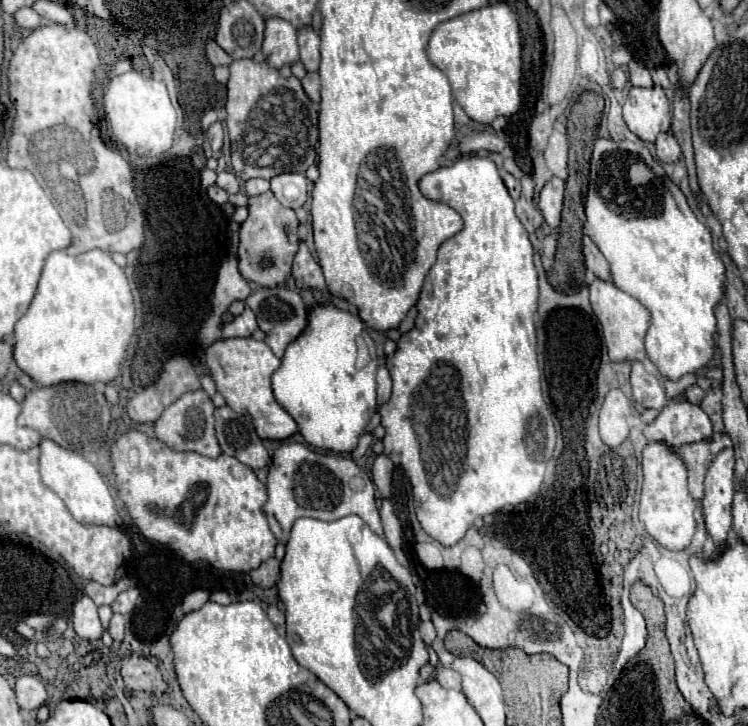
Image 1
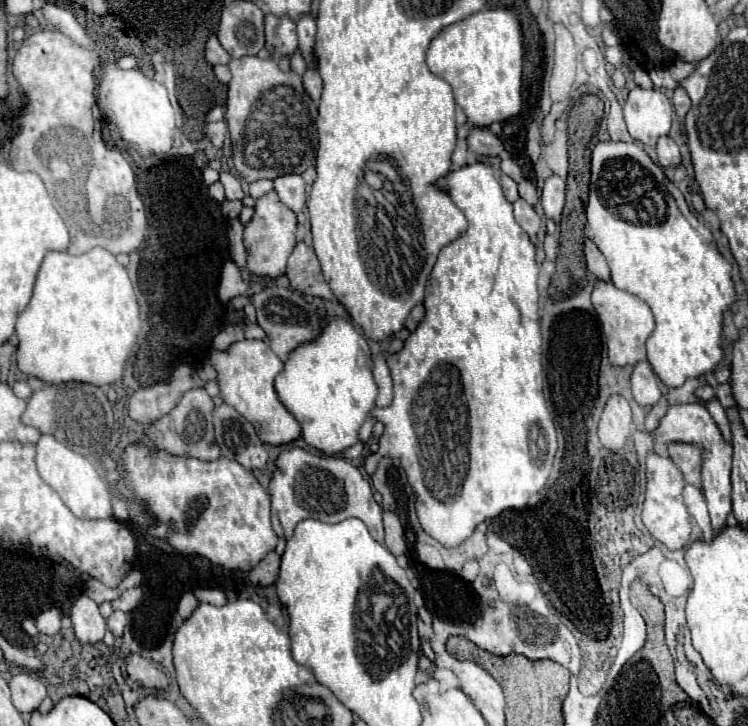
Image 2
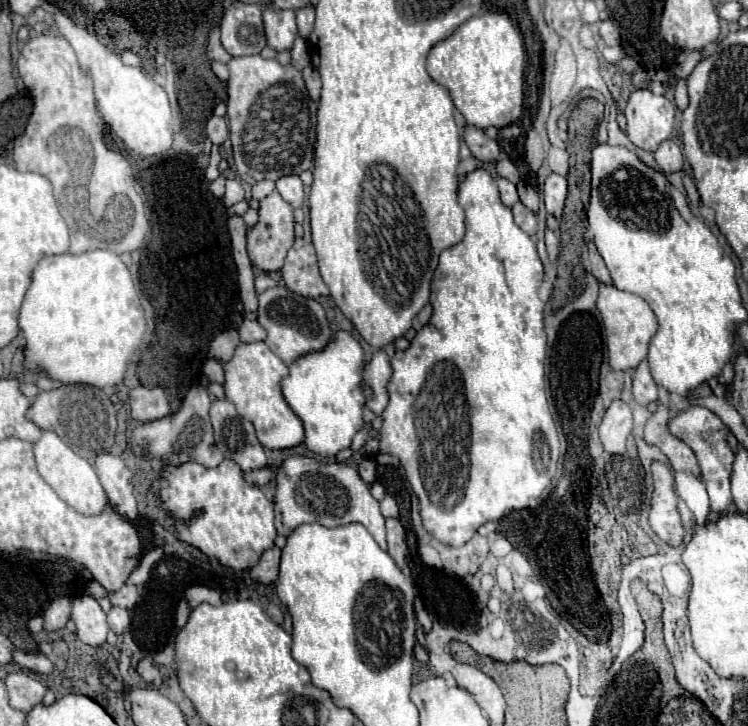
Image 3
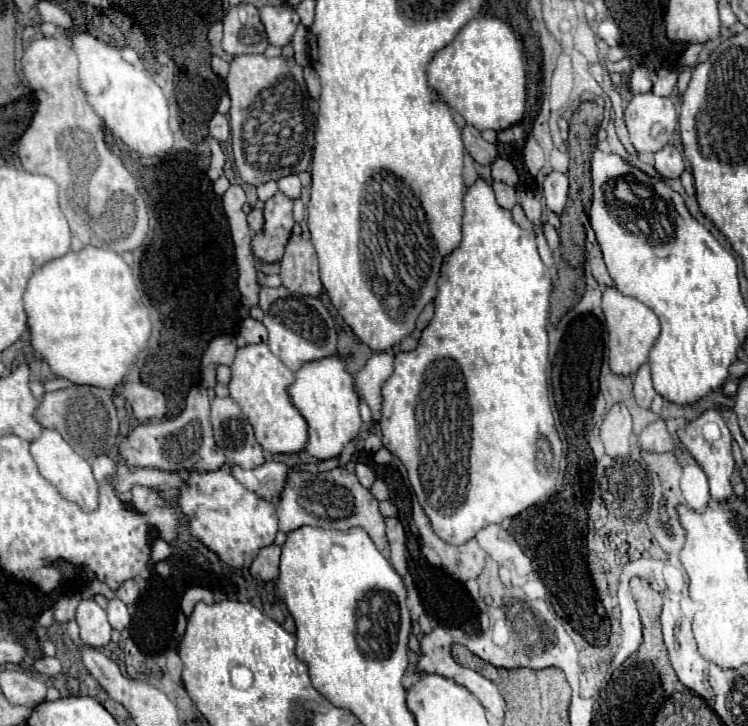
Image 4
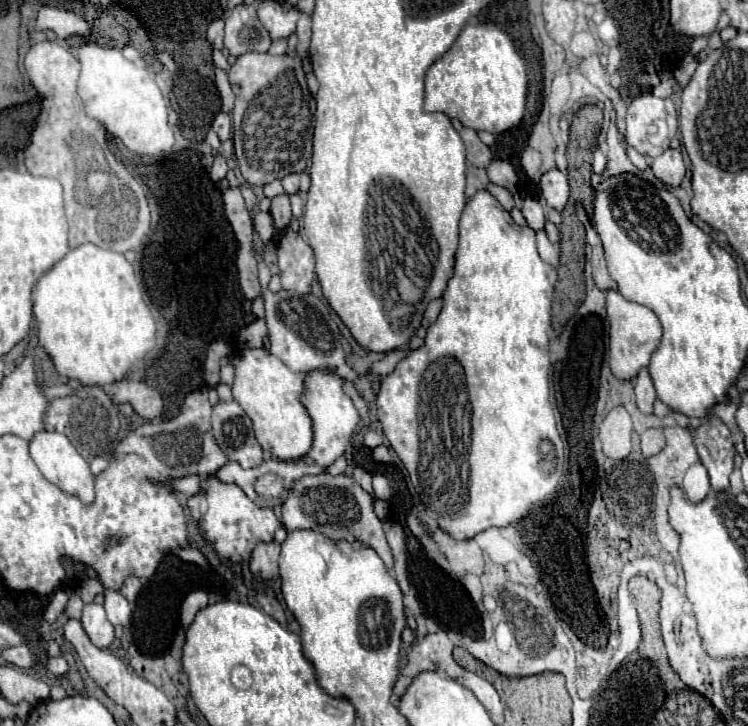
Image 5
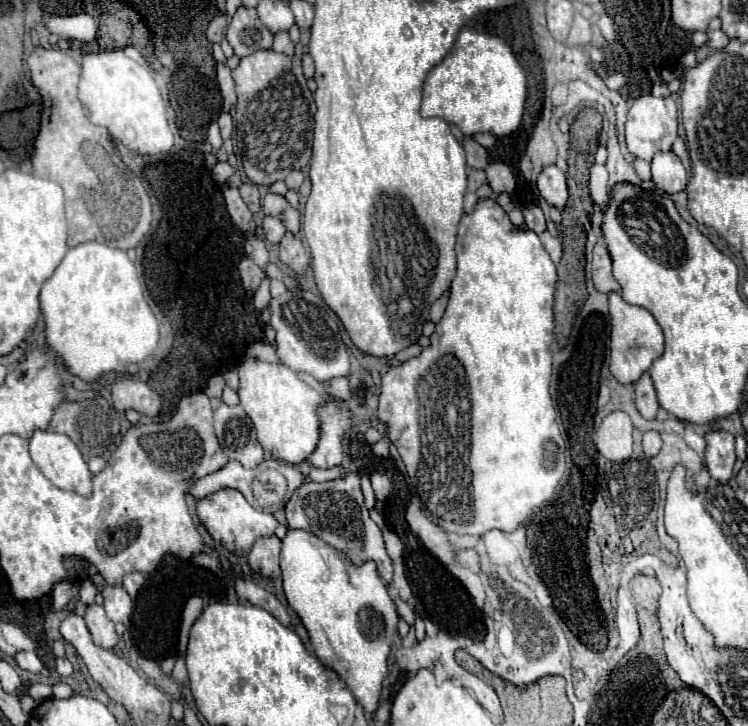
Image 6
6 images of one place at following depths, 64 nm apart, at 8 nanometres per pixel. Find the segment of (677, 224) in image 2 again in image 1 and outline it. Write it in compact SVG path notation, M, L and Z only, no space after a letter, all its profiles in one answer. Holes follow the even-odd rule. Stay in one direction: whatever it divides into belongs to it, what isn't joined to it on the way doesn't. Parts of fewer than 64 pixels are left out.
M598 138L590 162L590 182L586 196L584 234L600 248L610 264L614 284L640 300L650 312L650 326L644 336L646 354L660 374L678 380L684 374L706 368L714 354L716 316L714 306L724 296L724 264L712 248L710 230L690 210L686 196L666 176L660 162L652 158L644 142Z

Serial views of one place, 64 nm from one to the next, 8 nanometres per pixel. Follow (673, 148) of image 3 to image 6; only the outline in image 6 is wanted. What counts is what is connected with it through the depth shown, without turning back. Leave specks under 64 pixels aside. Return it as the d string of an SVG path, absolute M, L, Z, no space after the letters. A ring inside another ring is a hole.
M660 152L652 158L652 180L666 194L676 194L686 188L688 174L680 158L670 152Z

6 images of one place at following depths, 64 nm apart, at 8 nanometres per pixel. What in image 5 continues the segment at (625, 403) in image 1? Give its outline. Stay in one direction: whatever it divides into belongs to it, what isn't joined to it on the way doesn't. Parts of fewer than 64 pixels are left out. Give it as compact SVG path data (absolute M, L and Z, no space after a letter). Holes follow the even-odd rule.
M624 406L612 408L604 418L598 434L602 440L604 454L612 460L624 460L632 448L630 434L632 434L632 420L626 408Z

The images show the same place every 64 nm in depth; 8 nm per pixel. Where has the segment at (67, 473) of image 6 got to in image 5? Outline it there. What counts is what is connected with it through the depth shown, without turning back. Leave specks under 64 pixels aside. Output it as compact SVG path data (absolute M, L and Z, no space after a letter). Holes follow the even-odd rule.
M48 430L38 432L30 442L30 456L46 480L56 484L62 492L80 498L82 504L92 504L92 500L94 500L94 476L90 472L88 462L76 452L76 448L70 444L70 440L64 434L48 432Z

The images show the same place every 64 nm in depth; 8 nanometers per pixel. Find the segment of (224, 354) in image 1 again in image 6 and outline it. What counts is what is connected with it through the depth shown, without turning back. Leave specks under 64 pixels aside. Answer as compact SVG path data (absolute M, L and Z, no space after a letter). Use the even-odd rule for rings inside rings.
M244 358L238 364L240 406L252 420L258 440L266 452L276 460L288 464L304 462L316 448L320 438L320 418L316 408L322 404L322 394L298 378L294 370L282 362L262 362L258 358Z

